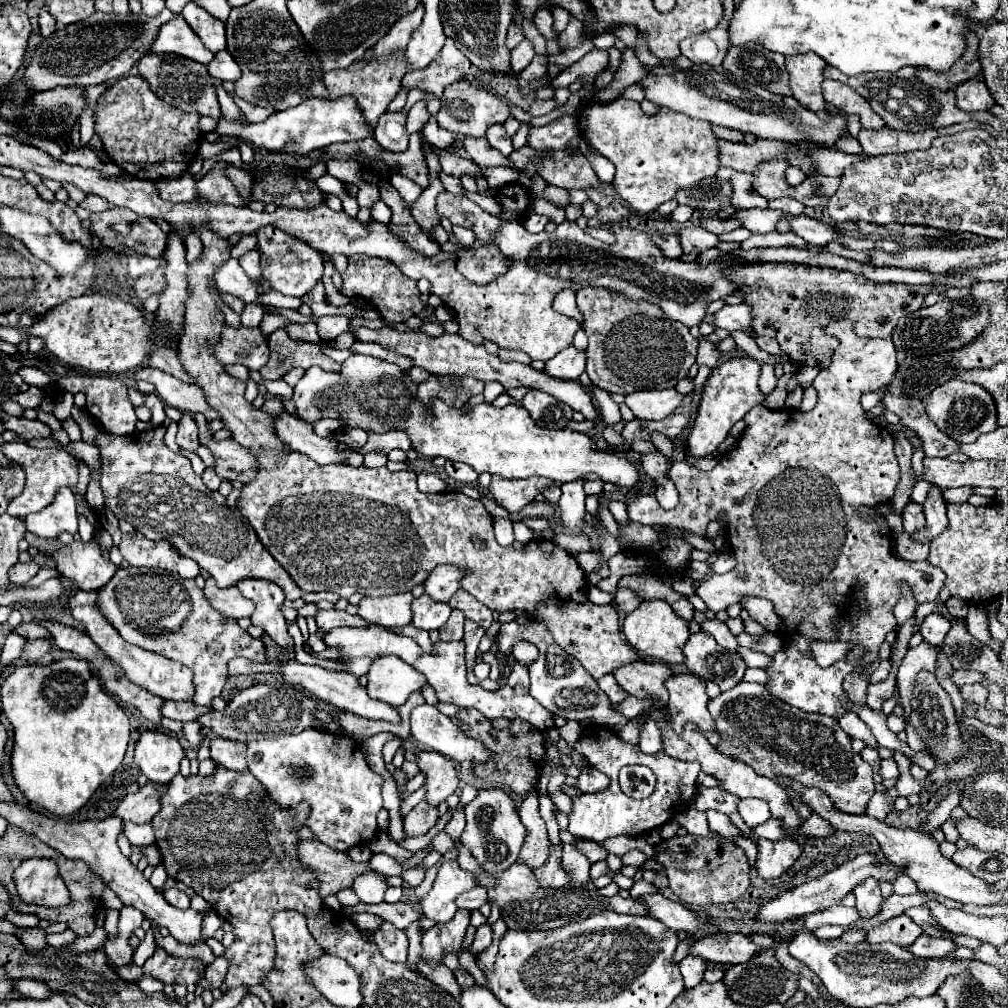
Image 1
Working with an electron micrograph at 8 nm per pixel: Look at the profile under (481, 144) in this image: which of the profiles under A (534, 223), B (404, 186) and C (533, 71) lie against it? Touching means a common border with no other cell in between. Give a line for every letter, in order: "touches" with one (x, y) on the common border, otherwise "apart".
A: apart
B: apart
C: apart

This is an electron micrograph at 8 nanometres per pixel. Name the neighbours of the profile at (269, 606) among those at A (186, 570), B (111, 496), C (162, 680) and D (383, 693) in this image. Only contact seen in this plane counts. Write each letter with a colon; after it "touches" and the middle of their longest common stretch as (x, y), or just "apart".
A: apart
B: touches (267, 580)
C: apart
D: apart

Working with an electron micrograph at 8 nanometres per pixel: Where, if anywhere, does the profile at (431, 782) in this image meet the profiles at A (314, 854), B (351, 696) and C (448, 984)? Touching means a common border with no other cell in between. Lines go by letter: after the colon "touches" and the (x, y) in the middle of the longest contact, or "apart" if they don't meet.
A: apart
B: apart
C: apart

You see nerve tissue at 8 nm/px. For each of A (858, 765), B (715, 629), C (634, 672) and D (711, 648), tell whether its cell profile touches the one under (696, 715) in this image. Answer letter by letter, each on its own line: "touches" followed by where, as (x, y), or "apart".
A: touches (711, 714)
B: apart
C: touches (667, 690)
D: touches (697, 676)

